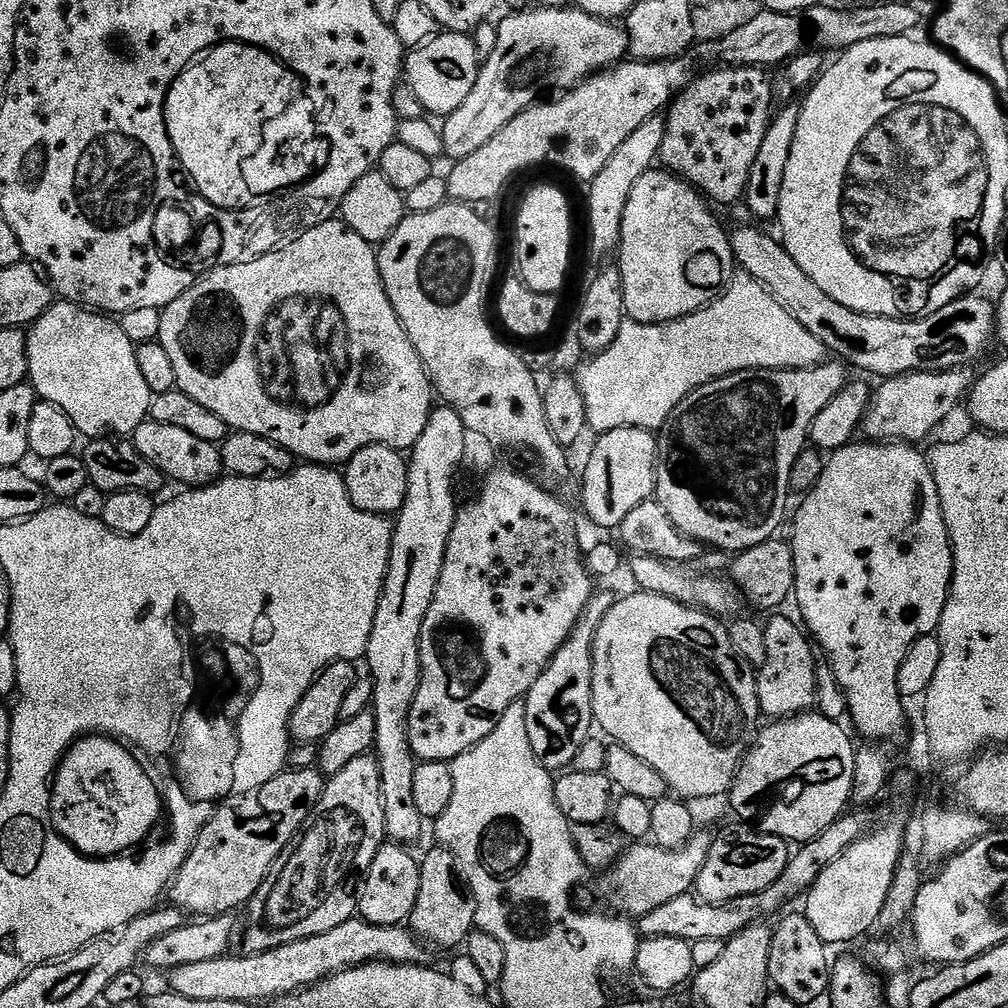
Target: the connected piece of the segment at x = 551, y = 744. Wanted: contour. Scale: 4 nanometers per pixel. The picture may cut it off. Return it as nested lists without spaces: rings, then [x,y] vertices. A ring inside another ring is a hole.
[[[597,591],[593,595],[586,606],[584,617],[578,621],[570,638],[552,656],[546,670],[538,682],[534,682],[524,700],[526,734],[530,734],[530,746],[534,746],[534,754],[546,769],[564,770],[575,765],[578,750],[582,750],[584,743],[593,735],[592,643],[602,618],[606,618],[613,603],[614,596],[608,592]]]

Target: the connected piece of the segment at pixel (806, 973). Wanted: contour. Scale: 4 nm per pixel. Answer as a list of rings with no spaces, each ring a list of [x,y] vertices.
[[[803,914],[788,916],[780,925],[775,925],[768,959],[768,979],[777,993],[789,996],[801,1006],[812,1004],[830,988],[829,945],[818,938],[814,926],[810,926],[808,917]]]

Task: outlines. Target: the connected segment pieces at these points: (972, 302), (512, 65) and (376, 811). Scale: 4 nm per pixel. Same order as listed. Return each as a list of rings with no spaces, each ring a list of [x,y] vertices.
[[[740,226],[735,233],[731,233],[732,253],[736,255],[737,265],[752,279],[757,280],[762,287],[772,295],[781,306],[788,311],[794,318],[798,318],[798,322],[802,322],[802,326],[806,326],[806,330],[810,330],[810,334],[814,334],[814,338],[818,338],[818,342],[822,342],[822,346],[829,352],[837,352],[839,359],[845,365],[851,366],[853,369],[861,368],[864,372],[869,372],[872,376],[880,376],[879,378],[887,378],[890,376],[905,376],[907,372],[951,372],[953,368],[964,368],[968,366],[971,360],[976,360],[988,348],[988,343],[993,343],[994,333],[996,331],[996,304],[993,301],[983,300],[982,297],[976,296],[980,294],[969,294],[967,296],[959,296],[954,302],[950,302],[946,306],[942,306],[942,310],[938,310],[929,316],[921,316],[919,318],[897,318],[894,316],[871,316],[870,314],[862,314],[858,310],[850,310],[850,306],[842,306],[842,302],[834,302],[834,298],[830,298],[830,294],[826,294],[816,285],[811,278],[806,278],[802,266],[798,266],[798,262],[794,262],[794,258],[790,258],[790,254],[784,248],[783,243],[775,235],[767,236],[764,232],[759,232],[756,228],[748,228],[752,226]]]
[[[565,6],[563,8],[530,7],[529,12],[516,12],[498,24],[498,46],[494,46],[494,54],[486,58],[480,65],[480,73],[474,82],[474,90],[470,90],[466,102],[458,106],[450,115],[442,120],[442,142],[444,156],[455,162],[462,158],[470,158],[474,150],[482,150],[502,126],[506,126],[518,114],[532,107],[541,99],[543,92],[551,88],[567,90],[577,88],[583,80],[595,72],[602,72],[612,65],[621,63],[628,56],[628,33],[619,23],[603,20],[600,16],[586,14],[581,8]]]
[[[375,755],[359,756],[338,770],[325,783],[318,806],[294,839],[284,847],[280,857],[268,869],[262,886],[246,905],[248,917],[244,920],[245,953],[265,952],[314,934],[326,934],[334,926],[353,919],[360,906],[360,889],[364,883],[378,850],[386,843],[386,810],[380,785],[380,762]]]

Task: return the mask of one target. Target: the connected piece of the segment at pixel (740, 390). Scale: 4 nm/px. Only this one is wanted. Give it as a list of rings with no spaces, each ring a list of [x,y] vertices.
[[[825,362],[817,364],[815,368],[751,368],[749,372],[735,372],[729,376],[718,378],[709,384],[703,384],[698,390],[694,390],[666,418],[664,427],[659,429],[656,442],[656,490],[655,499],[666,510],[666,514],[674,522],[674,526],[679,532],[686,533],[691,540],[699,540],[701,544],[709,549],[721,548],[723,552],[729,554],[739,554],[747,548],[758,546],[762,542],[773,539],[780,528],[780,523],[784,520],[784,511],[788,508],[788,492],[792,483],[792,471],[798,462],[798,458],[806,450],[809,443],[808,431],[818,418],[818,413],[849,383],[849,369],[843,363]]]

